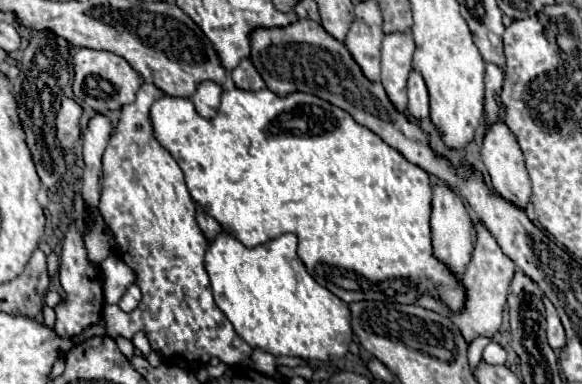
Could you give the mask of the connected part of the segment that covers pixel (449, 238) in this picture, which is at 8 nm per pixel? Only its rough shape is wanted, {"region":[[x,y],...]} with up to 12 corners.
{"region":[[435,185],[433,255],[461,281],[473,251],[463,199]]}

